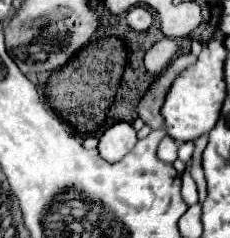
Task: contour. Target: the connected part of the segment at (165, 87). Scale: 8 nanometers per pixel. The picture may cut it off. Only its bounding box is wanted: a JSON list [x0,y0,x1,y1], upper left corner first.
[137,54,195,130]

